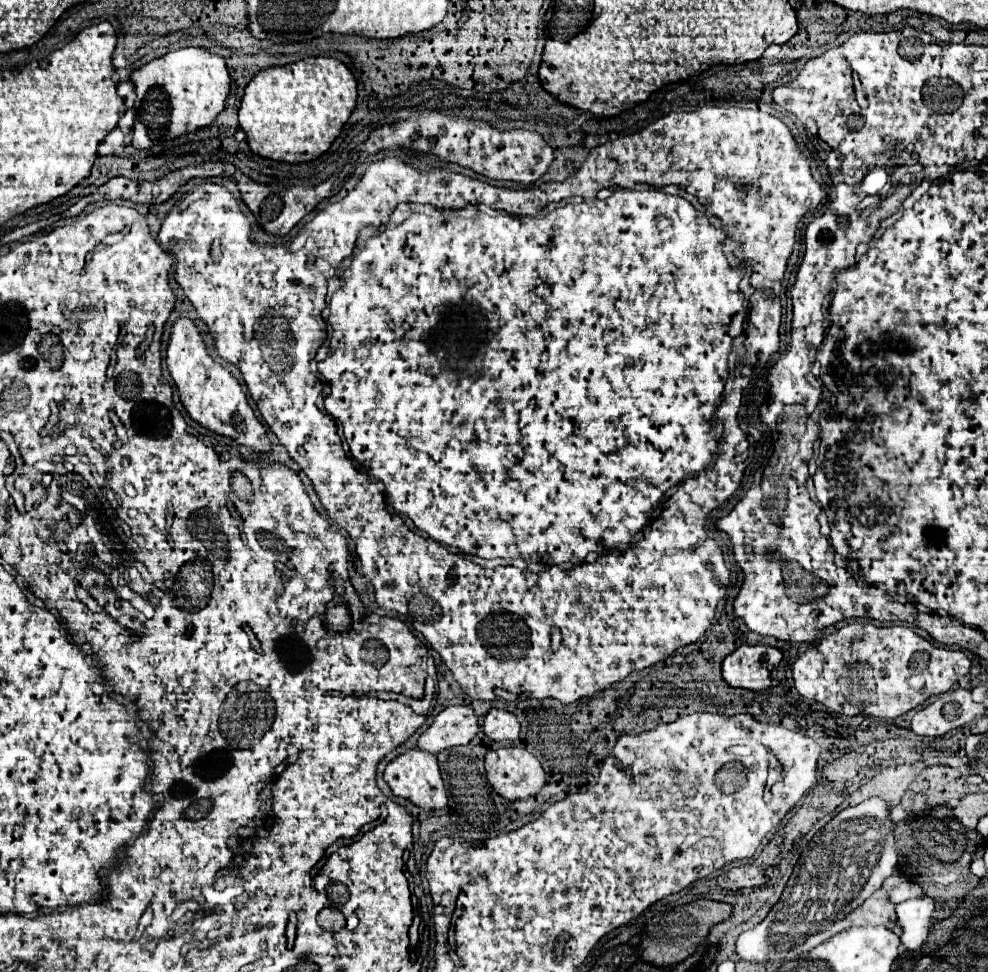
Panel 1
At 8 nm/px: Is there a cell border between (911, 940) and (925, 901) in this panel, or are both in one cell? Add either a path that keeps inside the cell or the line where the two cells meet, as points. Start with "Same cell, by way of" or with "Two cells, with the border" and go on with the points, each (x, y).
Same cell, by way of (921, 921)

